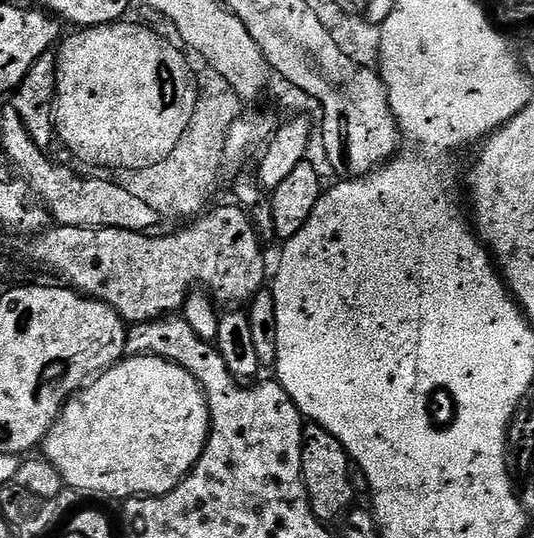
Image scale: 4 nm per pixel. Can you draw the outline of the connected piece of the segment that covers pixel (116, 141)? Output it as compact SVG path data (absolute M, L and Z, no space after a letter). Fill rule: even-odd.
M103 23L71 33L73 35L68 40L65 38L55 52L54 131L59 142L61 139L65 149L86 166L104 167L105 172L150 169L150 165L166 161L178 141L182 141L190 117L194 117L198 76L188 64L187 54L141 23Z

